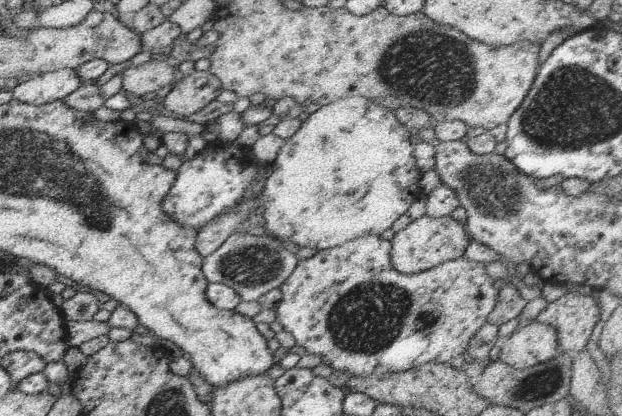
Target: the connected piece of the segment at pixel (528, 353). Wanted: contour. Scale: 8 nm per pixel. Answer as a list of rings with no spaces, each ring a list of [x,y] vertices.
[[[535,320],[501,341],[499,360],[519,370],[551,360],[560,352],[554,326]]]

